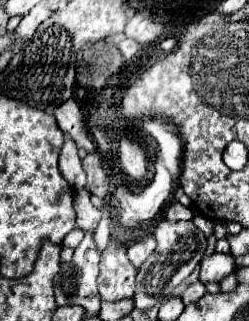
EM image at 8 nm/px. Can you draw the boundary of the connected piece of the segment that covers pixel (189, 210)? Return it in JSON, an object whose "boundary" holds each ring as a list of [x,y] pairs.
{"boundary":[[[172,202],[168,204],[164,218],[170,222],[178,222],[178,220],[192,220],[196,216],[196,210],[192,206],[184,206],[180,202]]]}

